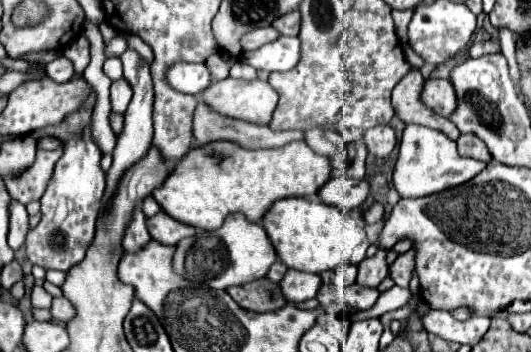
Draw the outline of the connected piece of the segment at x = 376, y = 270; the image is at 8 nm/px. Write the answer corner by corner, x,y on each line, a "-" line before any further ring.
377,250
373,258
365,258
359,264
357,272
357,284
365,288
377,288
387,278
387,262
385,262
387,250

